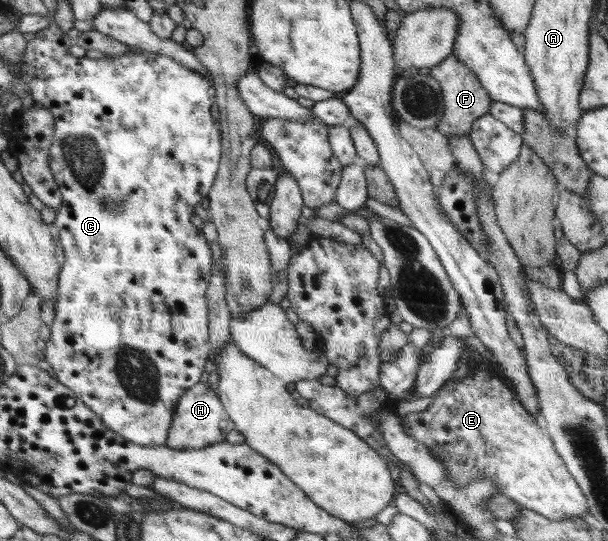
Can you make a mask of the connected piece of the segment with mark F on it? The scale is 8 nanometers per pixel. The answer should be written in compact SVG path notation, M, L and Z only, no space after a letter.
M453 54L440 62L440 65L433 66L430 74L439 82L444 96L442 116L435 125L437 131L445 138L470 136L474 122L492 107L493 99L488 91L480 84L478 77Z

